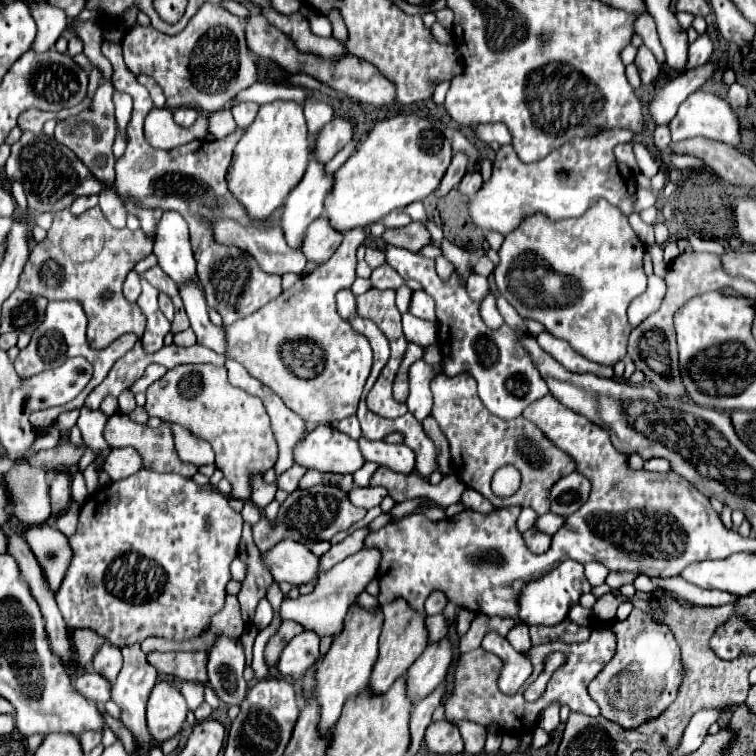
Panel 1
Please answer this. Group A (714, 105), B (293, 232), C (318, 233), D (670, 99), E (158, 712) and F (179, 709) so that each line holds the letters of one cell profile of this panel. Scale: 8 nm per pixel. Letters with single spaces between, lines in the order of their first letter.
A
B
C
D
E F

